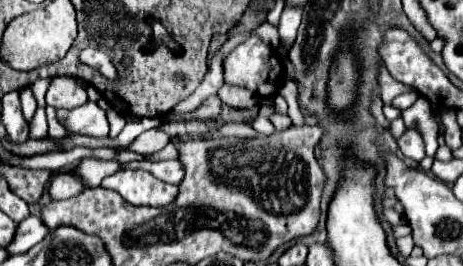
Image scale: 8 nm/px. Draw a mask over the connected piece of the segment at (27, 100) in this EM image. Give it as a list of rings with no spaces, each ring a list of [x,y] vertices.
[[[30,88],[20,90],[20,100],[22,100],[22,112],[24,112],[24,118],[30,120],[30,118],[34,116],[34,112],[36,112],[36,98],[34,98],[32,90],[30,90]]]

